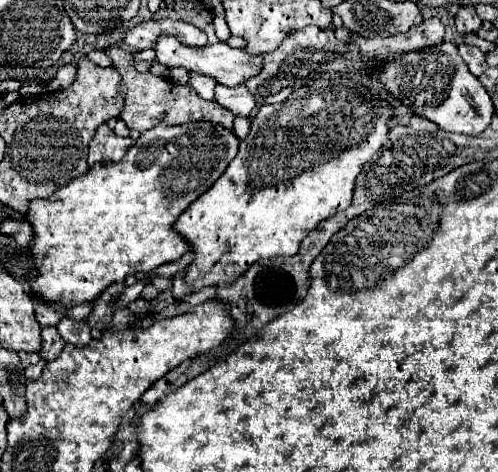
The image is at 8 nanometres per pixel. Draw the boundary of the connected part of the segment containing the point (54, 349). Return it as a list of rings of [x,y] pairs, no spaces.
[[[52,326],[52,328],[44,328],[44,330],[42,330],[42,348],[40,348],[40,352],[38,352],[40,358],[46,360],[46,362],[56,360],[58,354],[62,352],[62,348],[64,348],[64,342],[62,342],[62,338],[58,336],[56,328],[54,328],[54,326]]]

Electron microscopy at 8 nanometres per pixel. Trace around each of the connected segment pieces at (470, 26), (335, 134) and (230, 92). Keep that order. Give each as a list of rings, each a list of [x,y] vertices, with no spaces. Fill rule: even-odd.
[[[460,8],[456,14],[456,30],[460,34],[470,34],[476,32],[482,26],[482,20],[478,20],[478,14],[474,8]]]
[[[346,74],[302,86],[282,104],[262,106],[252,120],[250,134],[240,142],[238,156],[230,162],[230,168],[226,168],[202,200],[190,204],[172,226],[190,244],[194,254],[194,260],[186,268],[186,286],[192,292],[206,286],[226,286],[262,258],[294,256],[300,242],[322,220],[350,206],[354,180],[364,162],[384,144],[388,134],[386,122],[390,118],[392,108],[380,102],[370,88],[350,80]]]
[[[218,84],[216,86],[216,102],[222,108],[230,110],[232,116],[240,116],[240,118],[246,118],[256,108],[256,100],[246,86],[242,86],[242,88],[222,88],[222,84]]]

